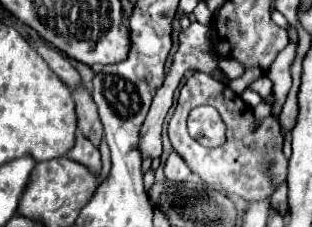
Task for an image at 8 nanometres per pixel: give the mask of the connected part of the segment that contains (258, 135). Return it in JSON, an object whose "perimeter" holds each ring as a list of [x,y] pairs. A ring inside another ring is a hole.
{"perimeter":[[[197,71],[181,87],[177,107],[167,129],[173,151],[181,155],[181,159],[201,181],[205,181],[207,185],[215,185],[229,195],[239,195],[245,201],[271,197],[275,187],[287,177],[287,159],[281,151],[283,139],[275,139],[275,131],[279,131],[279,123],[275,123],[275,119],[267,117],[259,127],[255,127],[253,109],[237,93],[233,93],[227,85],[213,79],[211,75]],[[195,105],[213,105],[223,117],[227,127],[227,141],[221,147],[207,149],[187,133],[187,115]]]}

